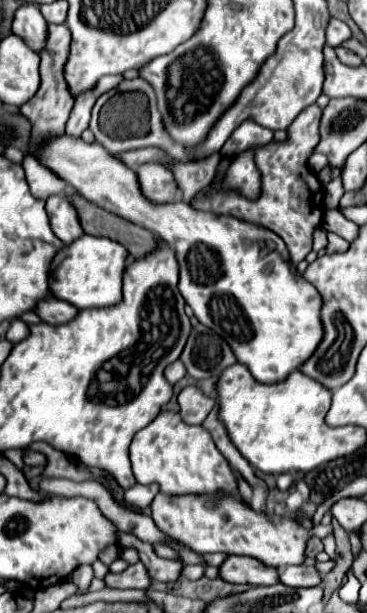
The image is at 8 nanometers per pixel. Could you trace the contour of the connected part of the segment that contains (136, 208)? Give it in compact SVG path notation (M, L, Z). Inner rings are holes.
M65 132L59 136L43 136L35 150L31 150L31 142L27 142L27 152L33 154L39 164L51 170L55 176L71 184L83 198L93 204L113 212L133 224L139 224L159 238L163 238L175 252L179 262L179 292L185 302L191 306L195 318L223 336L237 360L245 364L257 382L279 382L285 380L293 370L297 370L319 346L323 338L321 326L321 296L319 292L303 280L303 276L289 262L289 252L285 242L271 230L263 226L255 226L233 216L201 212L191 208L187 202L171 202L171 204L153 204L149 202L139 188L137 174L127 168L117 156L107 152L97 140L83 142L81 138L67 136Z

